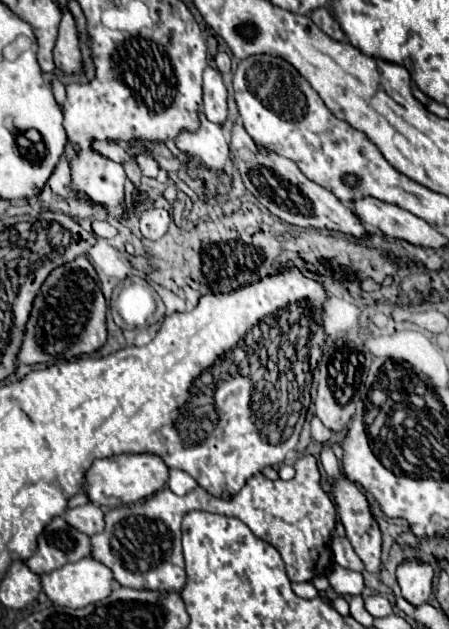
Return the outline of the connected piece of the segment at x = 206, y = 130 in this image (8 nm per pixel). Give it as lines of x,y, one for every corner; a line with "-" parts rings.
198,110
198,130
182,130
174,140
176,148
186,156
186,166
194,170
224,172
230,158
228,134
220,124
210,122
202,110

